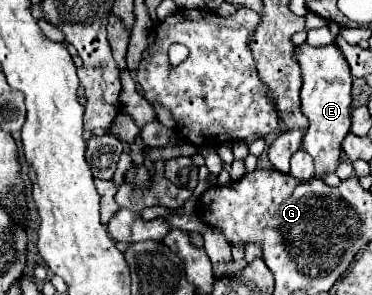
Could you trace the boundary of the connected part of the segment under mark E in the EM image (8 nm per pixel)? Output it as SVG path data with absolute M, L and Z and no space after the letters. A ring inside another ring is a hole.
M308 43L298 45L294 51L300 67L302 67L302 113L308 117L308 131L302 141L302 149L314 159L316 177L324 177L326 173L334 173L340 165L342 155L342 139L350 133L352 127L352 75L346 67L346 59L342 59L342 51L334 45L326 47L310 47Z

